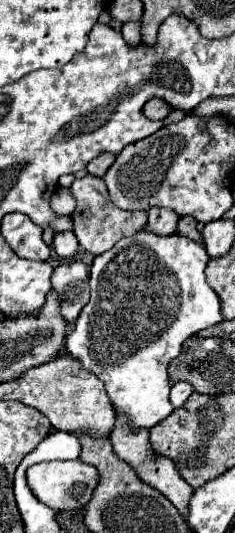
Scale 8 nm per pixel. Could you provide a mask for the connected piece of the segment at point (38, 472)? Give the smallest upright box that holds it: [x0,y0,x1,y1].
[25,459,99,513]

